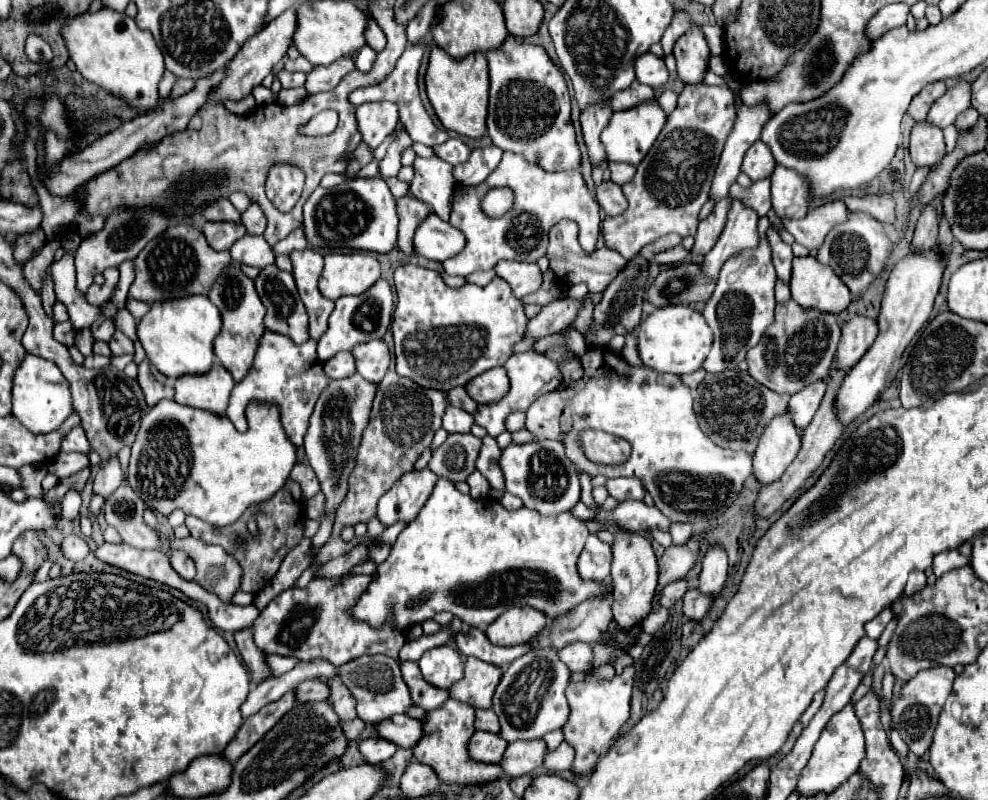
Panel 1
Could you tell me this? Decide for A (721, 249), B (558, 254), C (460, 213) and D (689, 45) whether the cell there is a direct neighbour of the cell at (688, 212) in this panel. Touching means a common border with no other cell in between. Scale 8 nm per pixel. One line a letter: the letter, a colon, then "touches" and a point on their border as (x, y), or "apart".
A: apart
B: touches (617, 252)
C: touches (600, 225)
D: touches (694, 84)

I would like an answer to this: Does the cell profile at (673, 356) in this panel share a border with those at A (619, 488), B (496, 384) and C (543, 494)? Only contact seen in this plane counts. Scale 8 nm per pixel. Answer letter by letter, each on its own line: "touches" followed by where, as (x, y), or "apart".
A: apart
B: apart
C: apart

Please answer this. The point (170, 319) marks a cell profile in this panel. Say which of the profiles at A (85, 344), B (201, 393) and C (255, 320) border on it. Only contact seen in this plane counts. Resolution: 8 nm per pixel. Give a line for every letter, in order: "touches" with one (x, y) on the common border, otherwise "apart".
A: apart
B: touches (196, 373)
C: touches (220, 325)

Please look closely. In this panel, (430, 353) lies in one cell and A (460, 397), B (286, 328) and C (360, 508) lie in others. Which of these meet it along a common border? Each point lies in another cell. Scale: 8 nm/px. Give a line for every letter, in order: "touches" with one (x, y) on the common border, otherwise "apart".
A: touches (456, 387)
B: apart
C: touches (420, 384)

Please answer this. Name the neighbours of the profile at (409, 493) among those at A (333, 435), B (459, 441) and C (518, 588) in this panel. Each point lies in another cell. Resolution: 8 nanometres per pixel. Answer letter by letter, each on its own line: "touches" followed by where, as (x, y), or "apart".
A: apart
B: touches (433, 472)
C: touches (425, 502)

